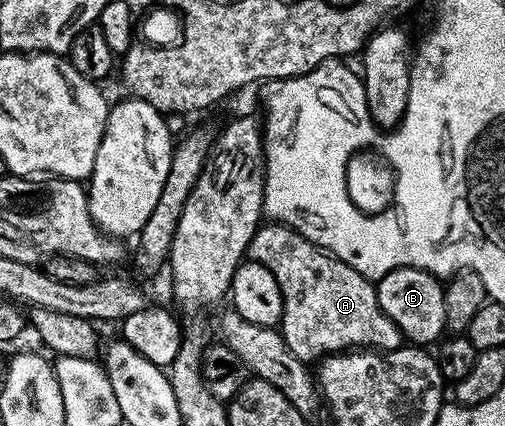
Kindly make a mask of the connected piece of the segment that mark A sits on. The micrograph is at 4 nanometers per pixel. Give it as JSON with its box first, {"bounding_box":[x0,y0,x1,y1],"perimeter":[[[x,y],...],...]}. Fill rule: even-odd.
{"bounding_box":[247,223,405,362],"perimeter":[[[265,223],[257,228],[254,238],[248,247],[247,259],[257,260],[274,274],[280,292],[284,296],[284,319],[282,331],[284,341],[296,357],[305,362],[316,362],[333,353],[345,350],[383,350],[392,352],[405,343],[400,327],[390,319],[378,306],[376,285],[367,280],[358,270],[354,270],[346,262],[342,262],[331,252],[325,252],[318,245],[312,244],[302,234],[285,224]]]}

